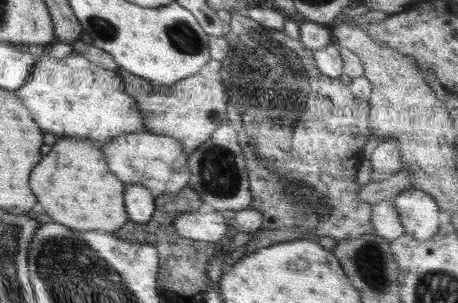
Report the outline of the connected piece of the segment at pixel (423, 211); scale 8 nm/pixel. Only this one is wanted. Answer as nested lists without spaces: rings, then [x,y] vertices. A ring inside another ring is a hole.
[[[408,189],[398,193],[394,201],[406,235],[416,241],[428,241],[436,235],[442,212],[430,195],[421,190]]]

